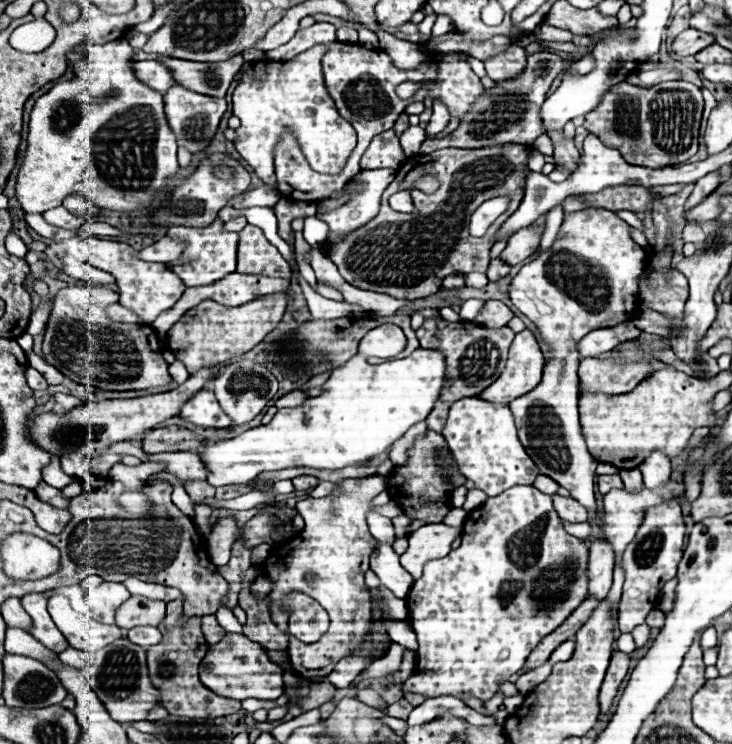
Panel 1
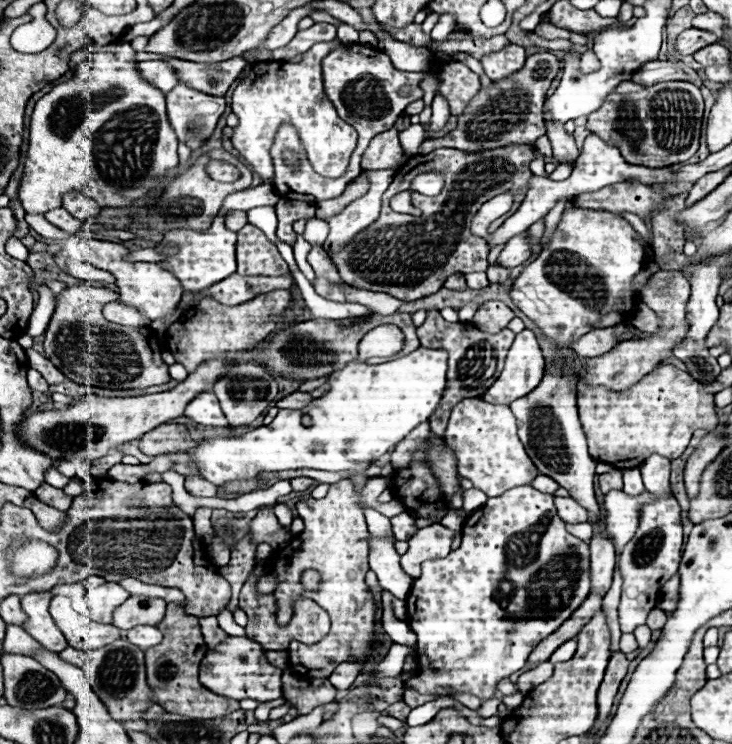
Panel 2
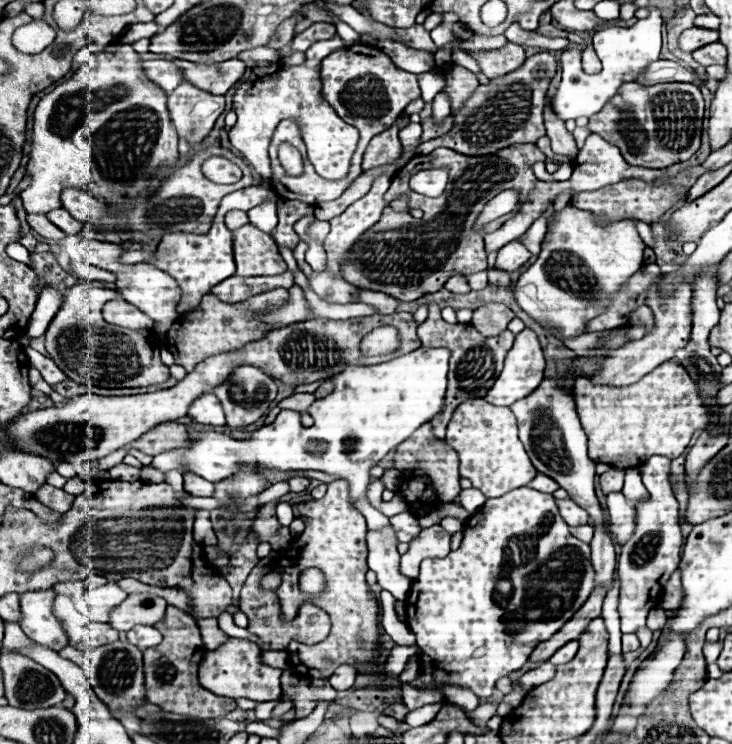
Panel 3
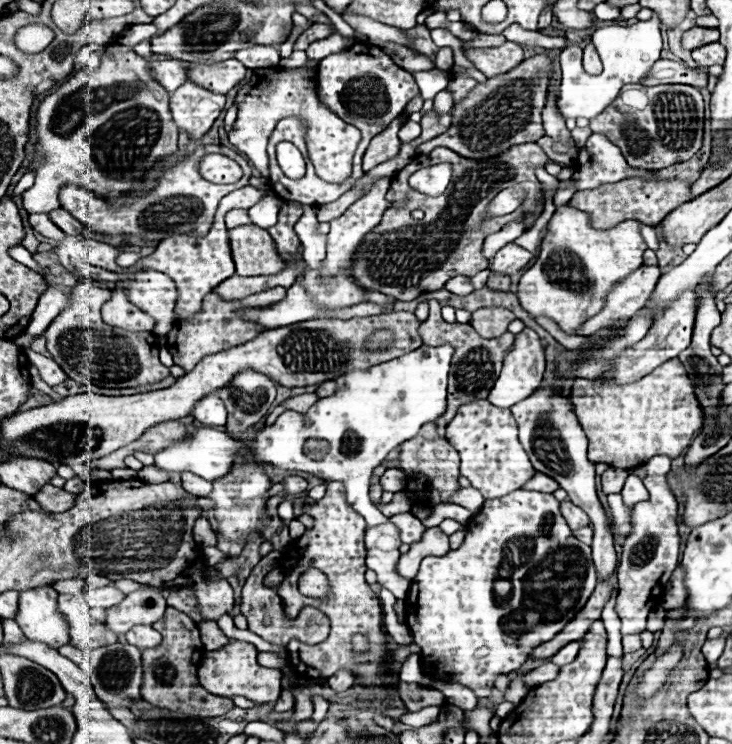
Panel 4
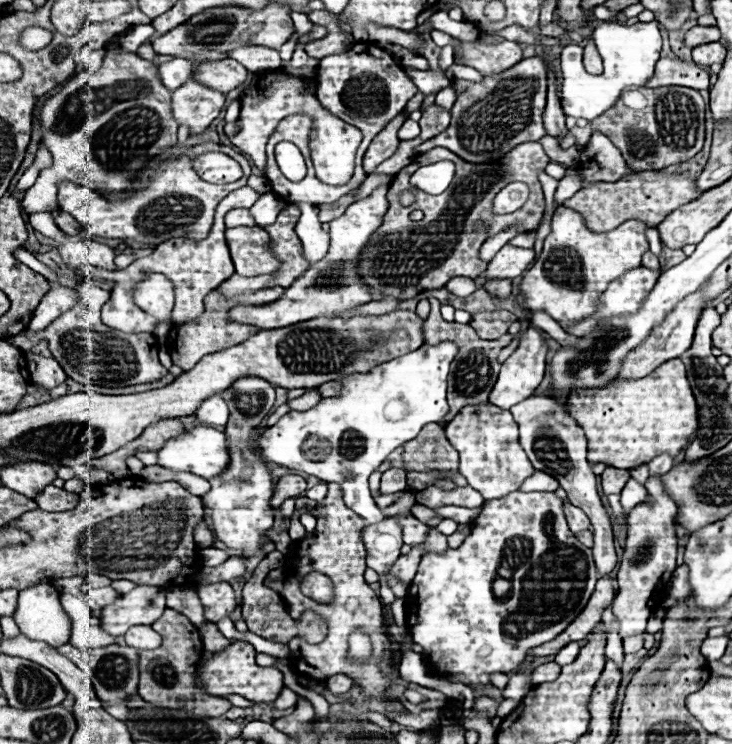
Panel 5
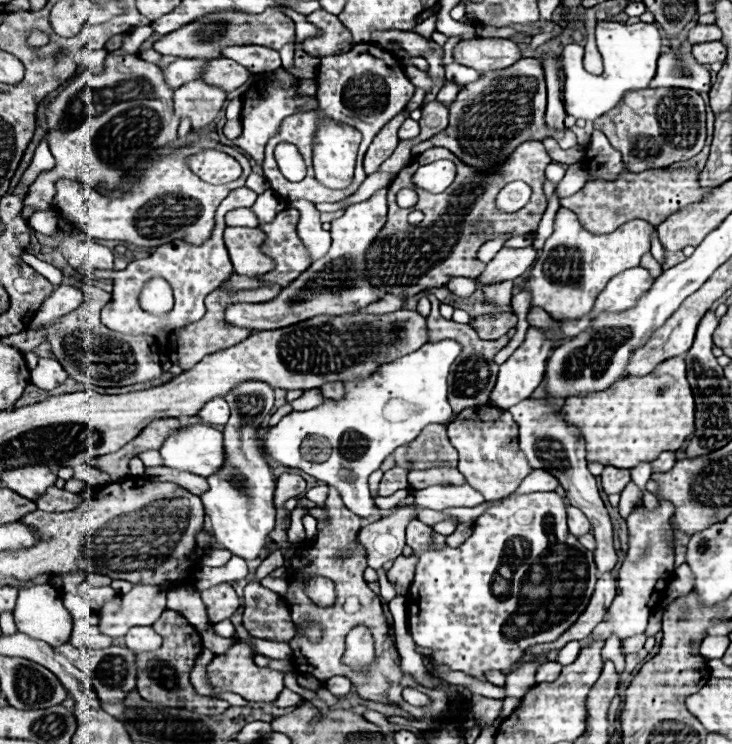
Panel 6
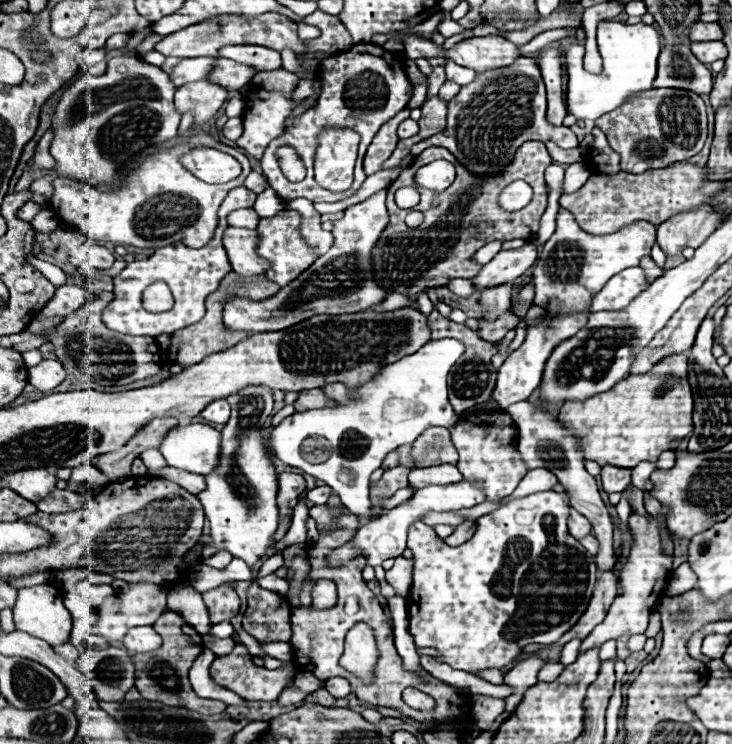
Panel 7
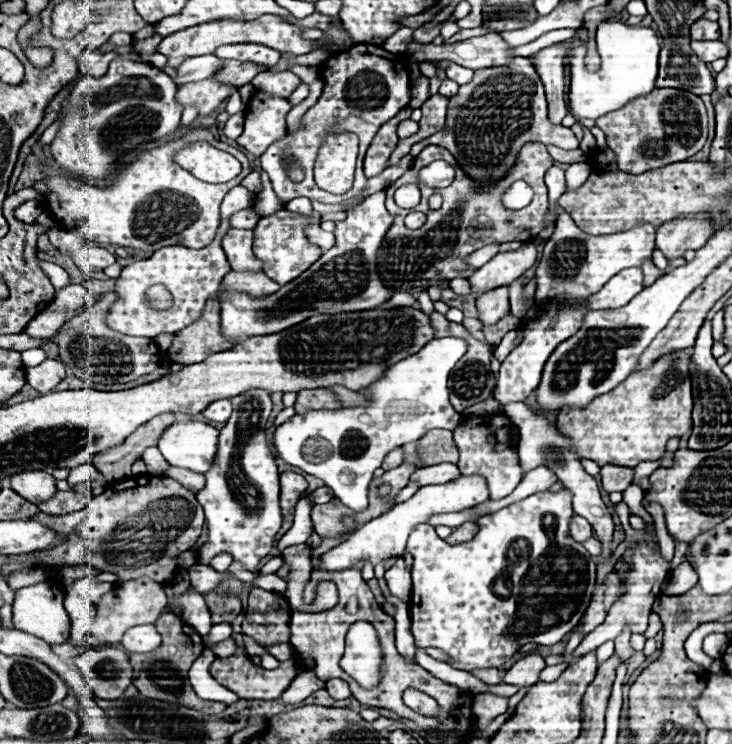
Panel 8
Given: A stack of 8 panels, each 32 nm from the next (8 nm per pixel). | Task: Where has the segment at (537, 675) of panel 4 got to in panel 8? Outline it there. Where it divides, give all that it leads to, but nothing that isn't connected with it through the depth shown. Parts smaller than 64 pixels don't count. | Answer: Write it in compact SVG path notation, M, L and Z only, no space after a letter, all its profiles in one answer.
M558 664L558 666L546 666L542 672L540 672L540 680L542 682L554 682L564 670L568 668L568 664Z

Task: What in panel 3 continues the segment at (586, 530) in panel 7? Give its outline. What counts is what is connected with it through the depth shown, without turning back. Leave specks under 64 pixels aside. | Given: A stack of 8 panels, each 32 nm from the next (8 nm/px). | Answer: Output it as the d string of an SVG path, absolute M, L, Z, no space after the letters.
M562 498L562 500L556 500L556 502L558 502L560 516L562 516L570 526L580 526L580 524L586 524L586 522L588 522L586 510L582 510L574 500Z

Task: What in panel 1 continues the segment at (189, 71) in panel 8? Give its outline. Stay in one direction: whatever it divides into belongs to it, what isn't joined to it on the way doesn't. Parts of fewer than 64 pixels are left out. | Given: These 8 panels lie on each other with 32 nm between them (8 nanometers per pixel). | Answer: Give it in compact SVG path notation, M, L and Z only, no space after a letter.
M154 60L134 62L134 74L138 74L138 78L142 78L142 82L146 82L146 86L150 86L152 90L160 90L160 94L164 94L168 88L174 86L168 68Z

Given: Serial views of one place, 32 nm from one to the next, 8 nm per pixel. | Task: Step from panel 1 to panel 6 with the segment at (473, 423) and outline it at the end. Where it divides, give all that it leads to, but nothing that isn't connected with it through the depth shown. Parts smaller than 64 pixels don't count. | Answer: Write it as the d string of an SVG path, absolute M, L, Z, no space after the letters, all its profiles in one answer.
M488 404L462 410L462 414L456 414L454 422L450 422L448 438L460 454L458 470L464 474L470 486L476 486L476 490L482 492L488 502L502 500L516 492L522 478L526 478L526 474L532 470L518 446L518 424L512 420L508 410Z

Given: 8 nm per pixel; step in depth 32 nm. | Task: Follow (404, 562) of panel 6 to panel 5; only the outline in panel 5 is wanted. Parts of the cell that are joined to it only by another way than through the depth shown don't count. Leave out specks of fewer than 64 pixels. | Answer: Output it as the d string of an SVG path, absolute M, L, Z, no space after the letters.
M412 548L410 554L402 554L402 556L398 558L398 562L394 564L392 574L394 574L396 578L400 578L402 582L410 584L412 578L414 578L414 574L416 574L416 570L418 570L418 562L420 562L422 554L424 554L422 548Z

